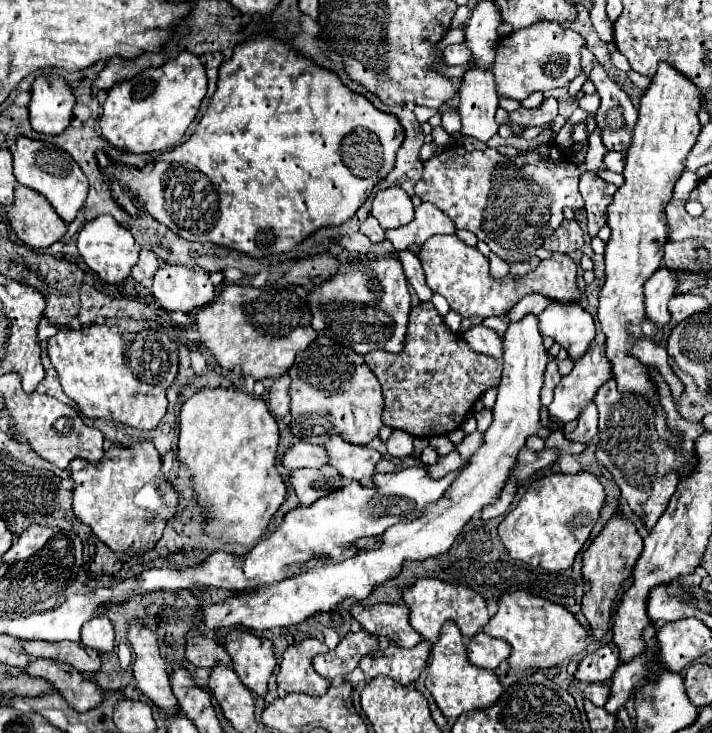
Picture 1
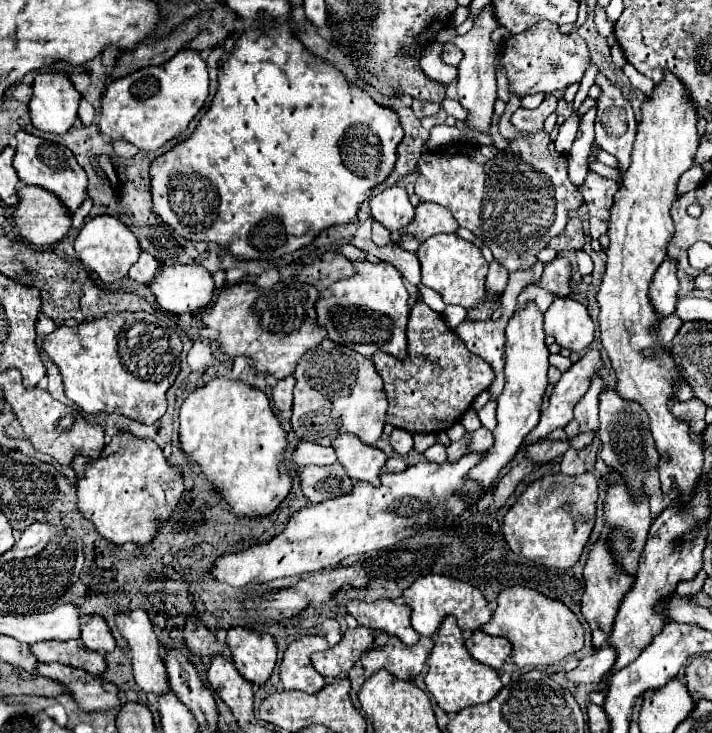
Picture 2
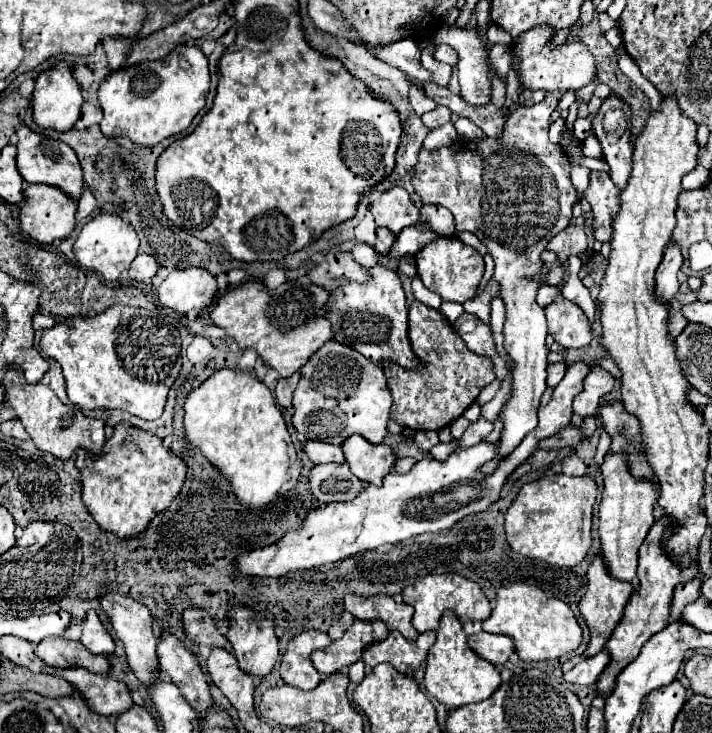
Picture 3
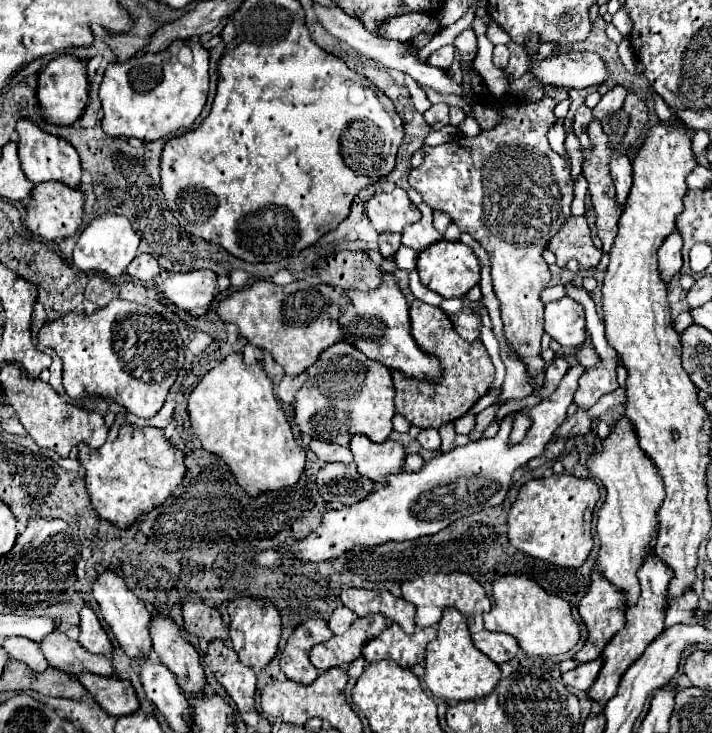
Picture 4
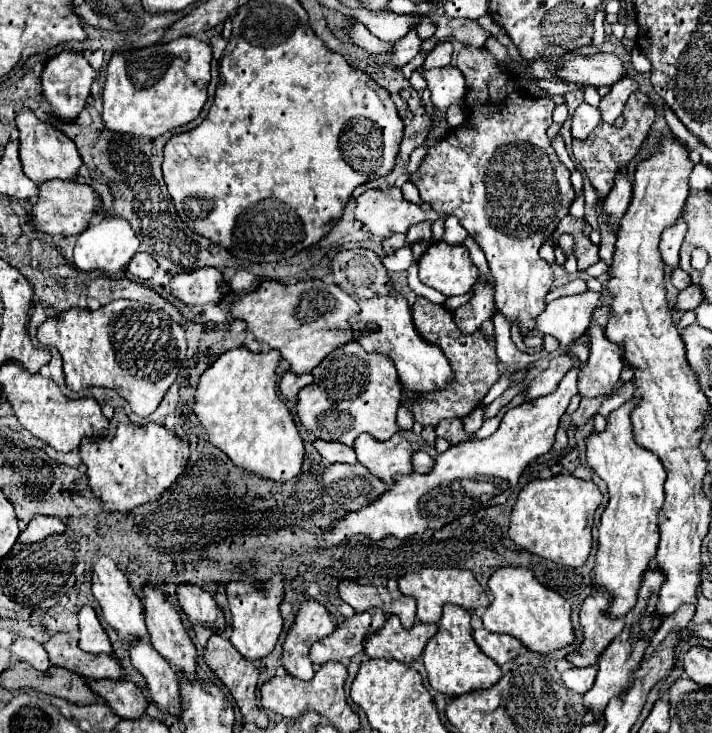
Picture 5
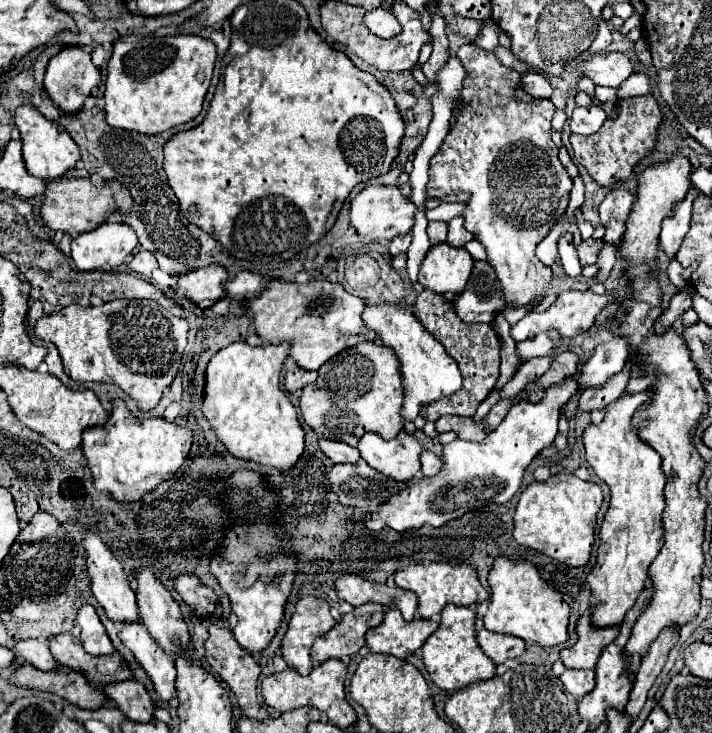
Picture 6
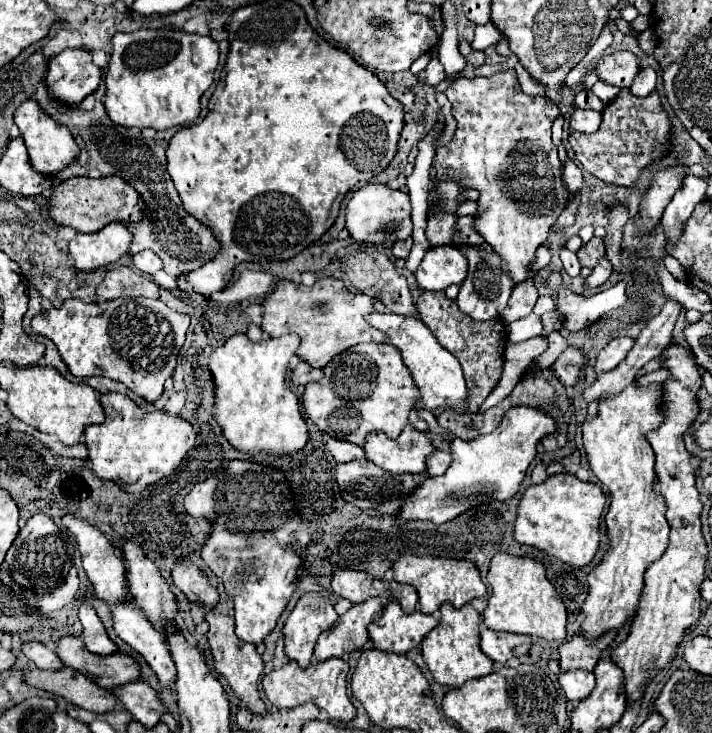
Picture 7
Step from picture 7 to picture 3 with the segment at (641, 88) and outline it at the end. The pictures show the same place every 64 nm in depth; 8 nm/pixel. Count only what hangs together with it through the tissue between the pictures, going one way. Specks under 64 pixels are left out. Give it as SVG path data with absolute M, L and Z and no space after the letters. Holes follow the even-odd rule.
M591 114L586 118L577 118L574 123L574 134L580 140L583 141L589 134L592 129L592 121L596 114Z

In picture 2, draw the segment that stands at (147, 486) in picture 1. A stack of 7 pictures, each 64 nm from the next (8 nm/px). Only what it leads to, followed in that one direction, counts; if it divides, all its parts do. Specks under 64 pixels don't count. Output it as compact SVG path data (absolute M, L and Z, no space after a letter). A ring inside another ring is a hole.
M120 432L118 436L114 436L114 440L104 446L104 452L98 460L88 460L84 464L86 468L74 468L78 476L78 484L76 484L78 486L78 510L88 520L94 522L100 536L112 540L118 546L126 542L136 542L136 544L150 542L158 528L156 524L160 520L166 520L172 514L184 490L180 468L166 460L162 448L154 440L138 438L130 432Z

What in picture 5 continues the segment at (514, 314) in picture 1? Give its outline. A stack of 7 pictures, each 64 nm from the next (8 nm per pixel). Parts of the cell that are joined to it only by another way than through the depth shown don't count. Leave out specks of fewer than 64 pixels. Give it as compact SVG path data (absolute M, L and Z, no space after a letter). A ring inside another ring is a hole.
M576 279L561 287L550 290L545 298L545 303L548 304L562 296L574 295L583 293L587 290L586 282L581 279Z

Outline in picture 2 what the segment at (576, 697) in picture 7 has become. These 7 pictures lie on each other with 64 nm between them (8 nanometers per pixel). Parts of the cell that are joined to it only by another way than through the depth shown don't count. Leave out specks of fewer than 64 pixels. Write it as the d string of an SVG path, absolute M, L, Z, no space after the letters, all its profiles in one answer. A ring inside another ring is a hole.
M604 646L596 650L592 656L580 660L574 670L566 672L566 678L576 684L600 682L612 670L614 660L616 660L616 652L610 646Z

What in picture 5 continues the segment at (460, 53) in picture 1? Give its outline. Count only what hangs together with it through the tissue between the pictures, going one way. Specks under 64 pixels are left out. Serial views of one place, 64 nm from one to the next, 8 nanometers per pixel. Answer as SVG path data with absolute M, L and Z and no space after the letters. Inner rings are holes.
M440 42L424 60L422 68L424 70L432 70L438 66L448 66L452 62L452 44L450 42Z

